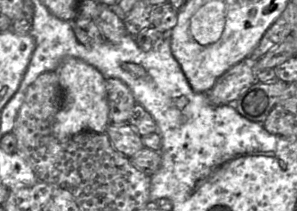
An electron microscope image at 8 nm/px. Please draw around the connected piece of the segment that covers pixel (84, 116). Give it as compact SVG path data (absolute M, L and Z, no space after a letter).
M65 57L55 70L63 92L52 133L58 140L66 140L82 131L104 133L110 124L106 78L92 65L75 57Z

